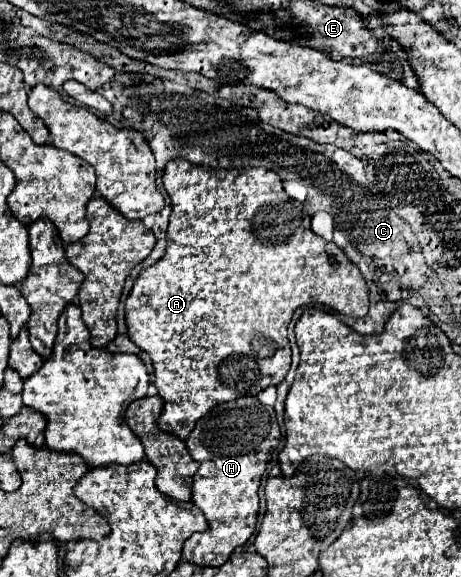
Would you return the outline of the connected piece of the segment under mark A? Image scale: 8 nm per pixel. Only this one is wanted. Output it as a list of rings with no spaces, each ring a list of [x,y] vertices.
[[[171,160],[163,170],[163,186],[173,204],[167,250],[159,262],[137,276],[125,304],[125,320],[129,338],[153,360],[153,384],[165,400],[159,428],[187,438],[195,422],[215,404],[241,394],[259,394],[267,386],[283,382],[291,366],[287,326],[299,306],[313,302],[361,318],[369,310],[369,290],[345,252],[311,232],[305,204],[285,194],[281,178],[273,170],[205,170],[187,160]]]

